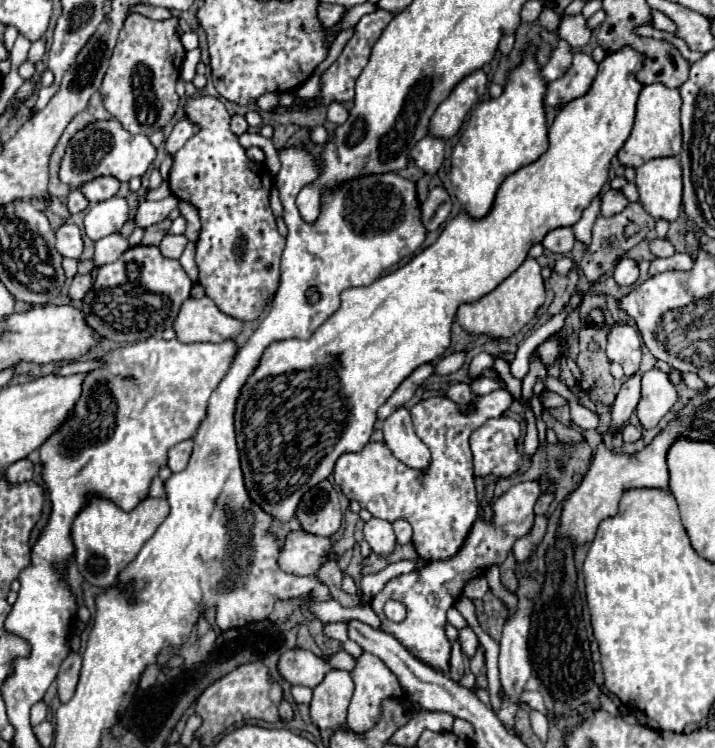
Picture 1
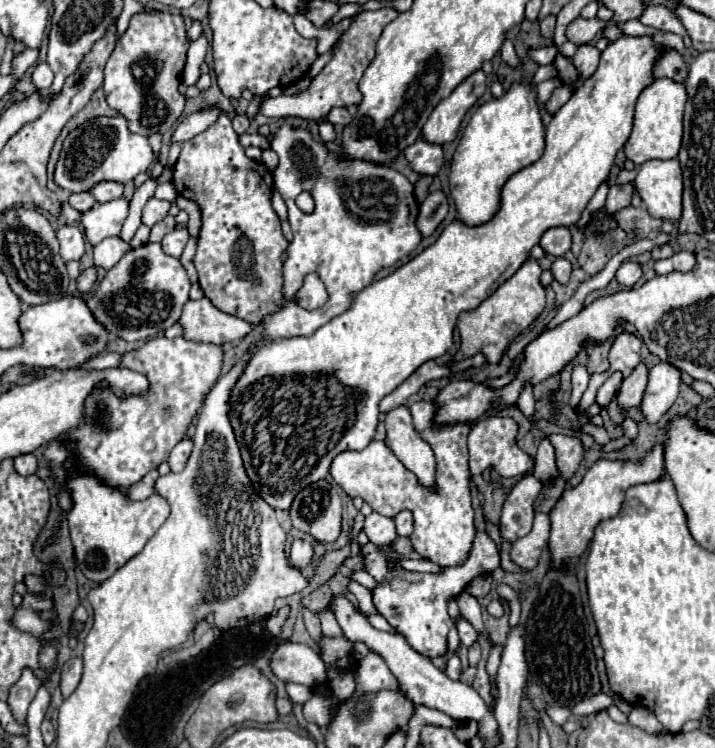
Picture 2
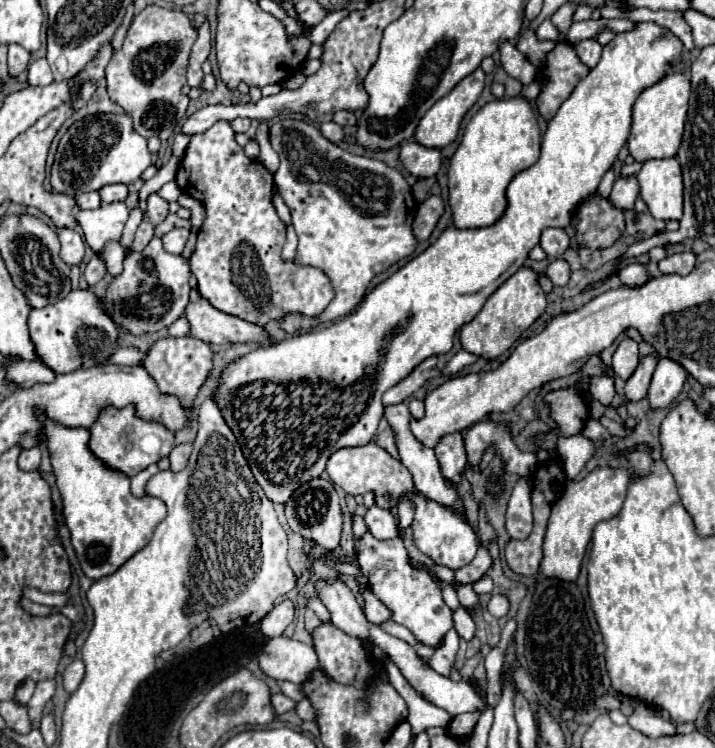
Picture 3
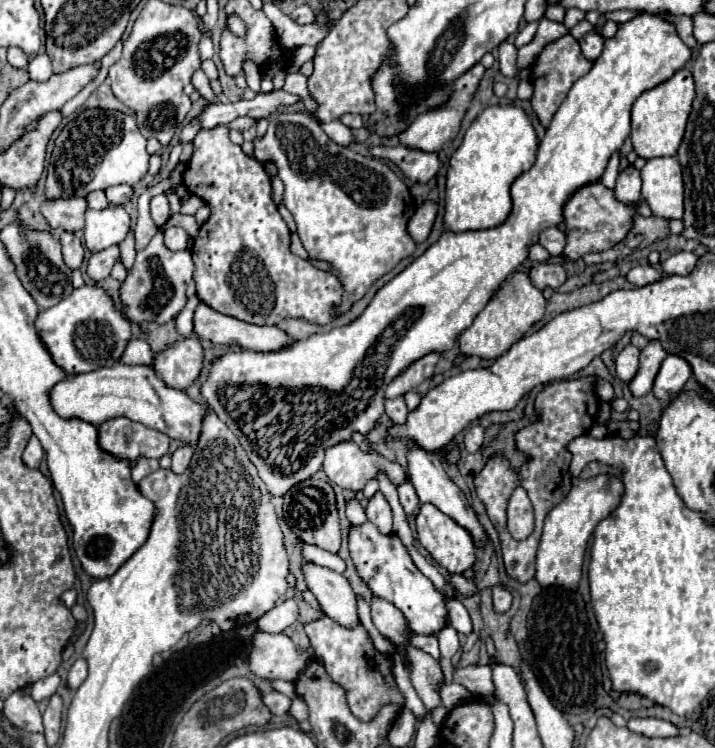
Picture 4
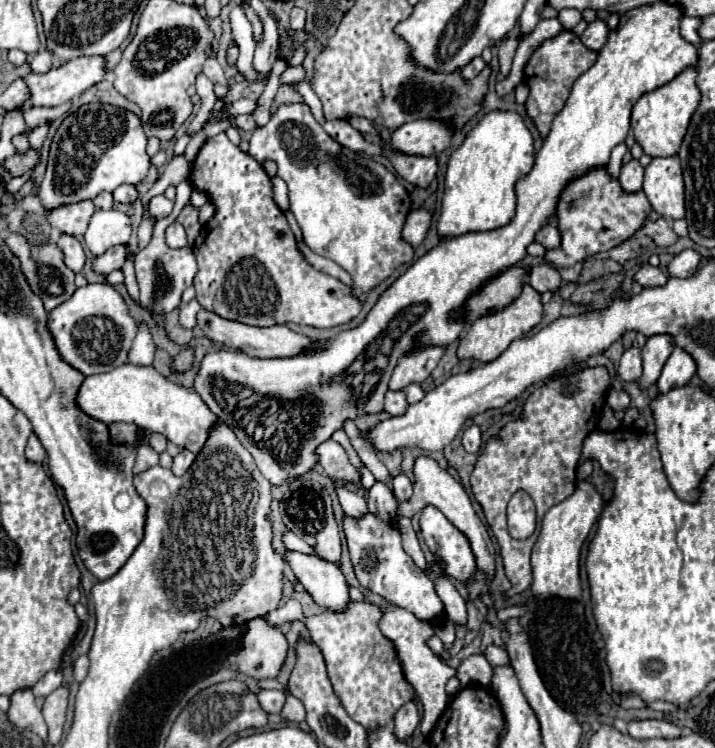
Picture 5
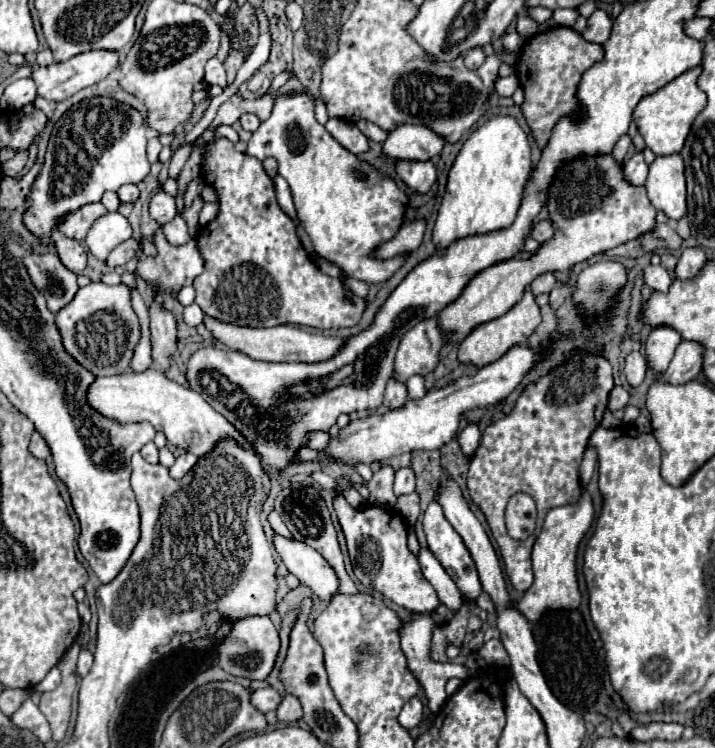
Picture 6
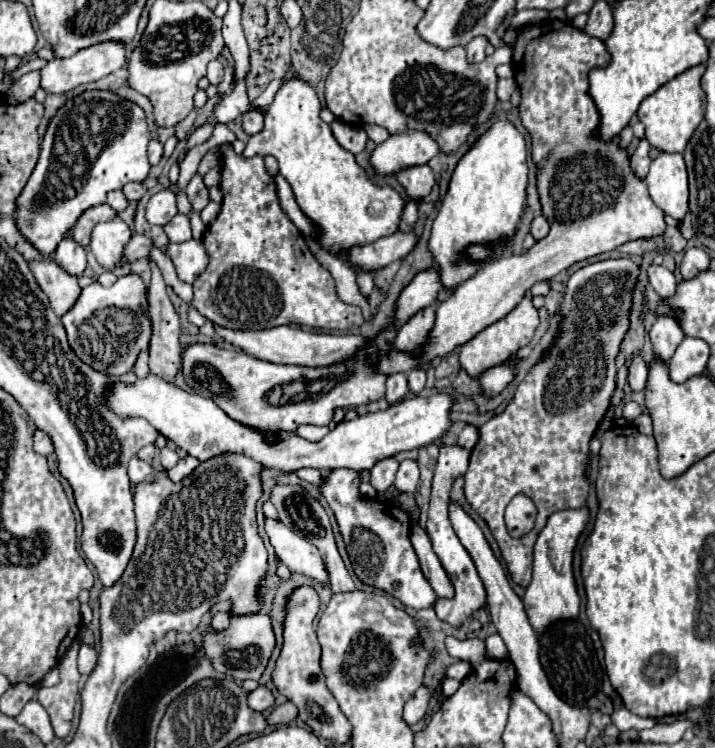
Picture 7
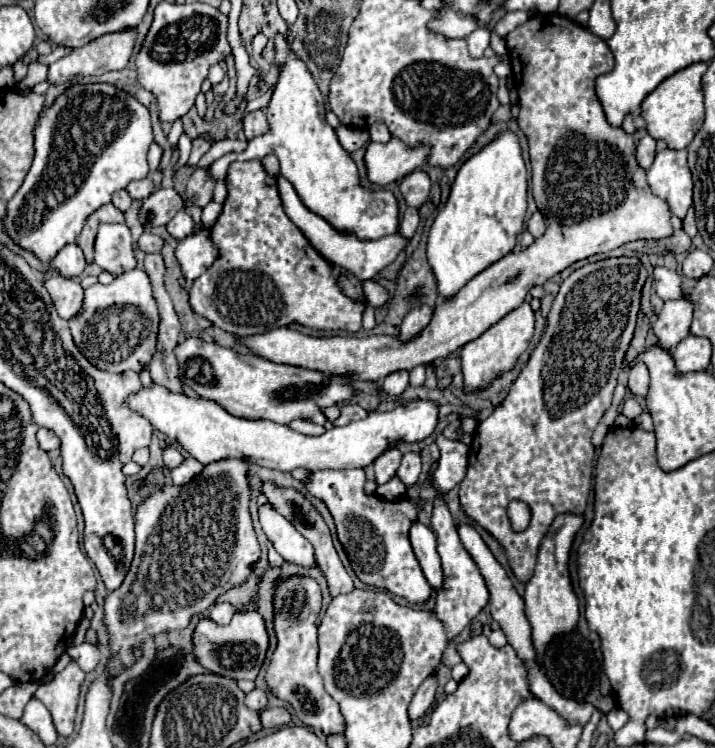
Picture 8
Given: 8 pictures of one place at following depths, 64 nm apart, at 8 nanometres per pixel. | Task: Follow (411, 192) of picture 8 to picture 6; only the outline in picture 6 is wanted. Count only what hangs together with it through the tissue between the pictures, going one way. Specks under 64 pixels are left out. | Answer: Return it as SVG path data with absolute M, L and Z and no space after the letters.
M396 162L396 174L418 194L426 194L436 182L436 168L432 162Z

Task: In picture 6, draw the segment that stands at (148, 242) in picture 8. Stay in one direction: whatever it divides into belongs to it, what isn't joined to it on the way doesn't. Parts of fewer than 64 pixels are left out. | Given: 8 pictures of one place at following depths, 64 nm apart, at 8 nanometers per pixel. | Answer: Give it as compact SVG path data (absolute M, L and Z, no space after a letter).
M130 238L130 240L126 240L124 244L120 244L118 248L112 250L112 254L108 256L106 264L108 264L108 266L122 266L122 264L126 264L130 258L136 258L138 252L142 252L142 242Z

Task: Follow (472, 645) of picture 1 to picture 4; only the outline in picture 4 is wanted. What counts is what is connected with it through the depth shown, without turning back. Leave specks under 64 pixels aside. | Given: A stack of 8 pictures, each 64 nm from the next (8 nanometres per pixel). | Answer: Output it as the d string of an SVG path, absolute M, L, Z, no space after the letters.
M444 596L444 600L446 600L450 624L452 624L458 632L470 634L470 632L472 632L472 622L470 622L470 616L468 616L468 610L464 608L464 604L462 604L456 596Z

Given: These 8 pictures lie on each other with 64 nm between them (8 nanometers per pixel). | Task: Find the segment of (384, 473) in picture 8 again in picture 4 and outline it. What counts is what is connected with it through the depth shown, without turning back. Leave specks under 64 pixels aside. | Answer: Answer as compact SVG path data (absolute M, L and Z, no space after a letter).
M380 490L370 498L366 506L366 514L368 514L368 520L372 520L380 528L380 532L384 534L392 532L392 508Z

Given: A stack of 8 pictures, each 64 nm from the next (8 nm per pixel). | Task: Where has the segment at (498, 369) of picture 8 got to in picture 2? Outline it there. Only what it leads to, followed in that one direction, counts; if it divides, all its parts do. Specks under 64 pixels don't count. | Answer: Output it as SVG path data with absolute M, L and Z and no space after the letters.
M536 260L524 262L522 268L510 280L506 280L492 296L488 296L476 310L464 312L460 316L458 330L462 336L462 346L454 356L456 360L462 360L474 354L484 354L490 364L500 362L508 344L522 330L526 330L544 310L544 288L540 284L540 272L542 270Z

